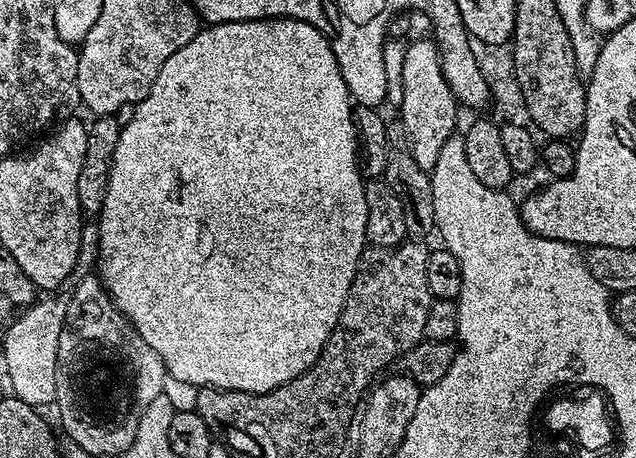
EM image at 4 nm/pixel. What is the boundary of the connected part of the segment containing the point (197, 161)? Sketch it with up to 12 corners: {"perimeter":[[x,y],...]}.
{"perimeter":[[202,27],[99,279],[172,379],[316,362],[367,246],[329,39]]}

